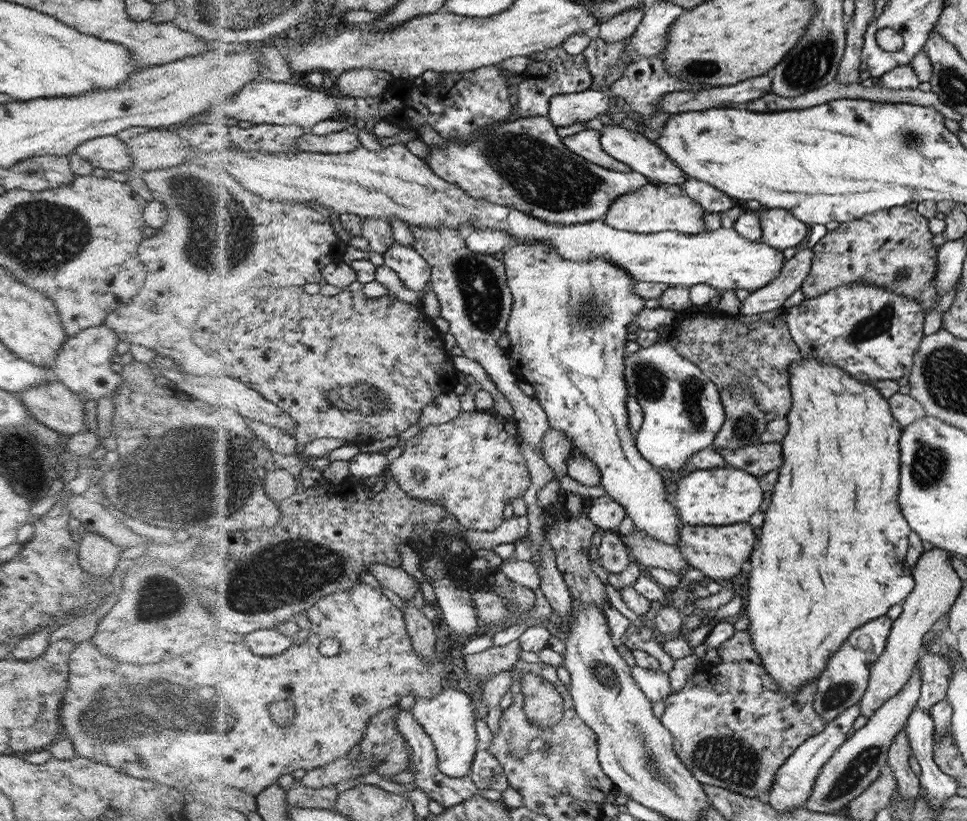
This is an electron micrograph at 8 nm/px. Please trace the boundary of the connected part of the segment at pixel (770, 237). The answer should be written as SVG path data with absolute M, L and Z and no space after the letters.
M762 209L759 216L761 242L768 243L776 250L783 251L796 247L806 236L808 228L786 209Z

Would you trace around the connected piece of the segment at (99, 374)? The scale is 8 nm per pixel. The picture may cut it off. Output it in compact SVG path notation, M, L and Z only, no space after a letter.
M106 324L85 328L76 333L76 336L67 338L52 369L58 380L80 396L80 400L84 402L109 397L123 381L121 374L112 371L112 356L116 354L118 342L117 333Z

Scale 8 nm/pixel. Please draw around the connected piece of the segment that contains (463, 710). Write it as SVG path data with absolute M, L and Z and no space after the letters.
M445 688L444 692L434 699L419 699L412 707L413 715L426 728L434 740L439 753L439 766L442 772L452 778L465 778L471 772L472 756L476 754L476 730L474 730L474 704L470 696L462 690Z

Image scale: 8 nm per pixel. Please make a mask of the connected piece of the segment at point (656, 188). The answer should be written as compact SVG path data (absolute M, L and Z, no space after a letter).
M649 182L643 188L619 196L602 220L616 230L635 231L640 234L679 231L694 235L704 232L705 224L702 218L707 213L703 205L695 202L681 185Z

